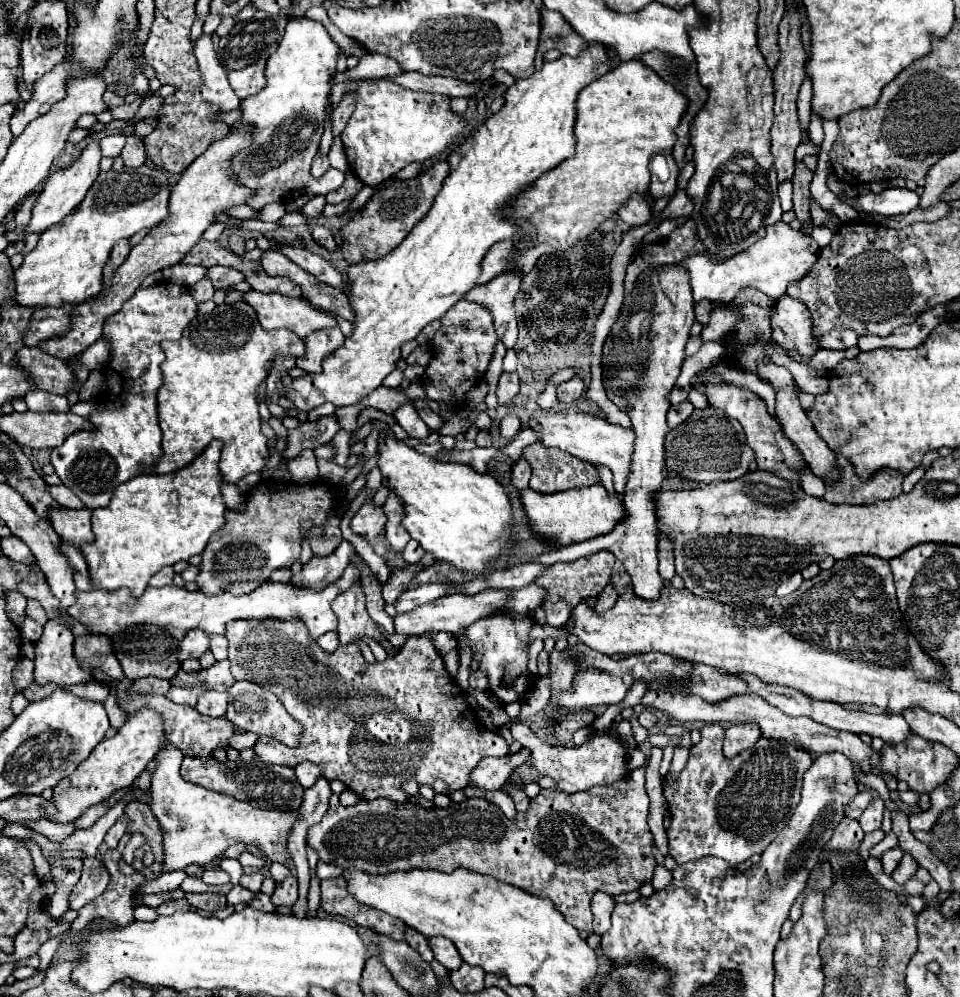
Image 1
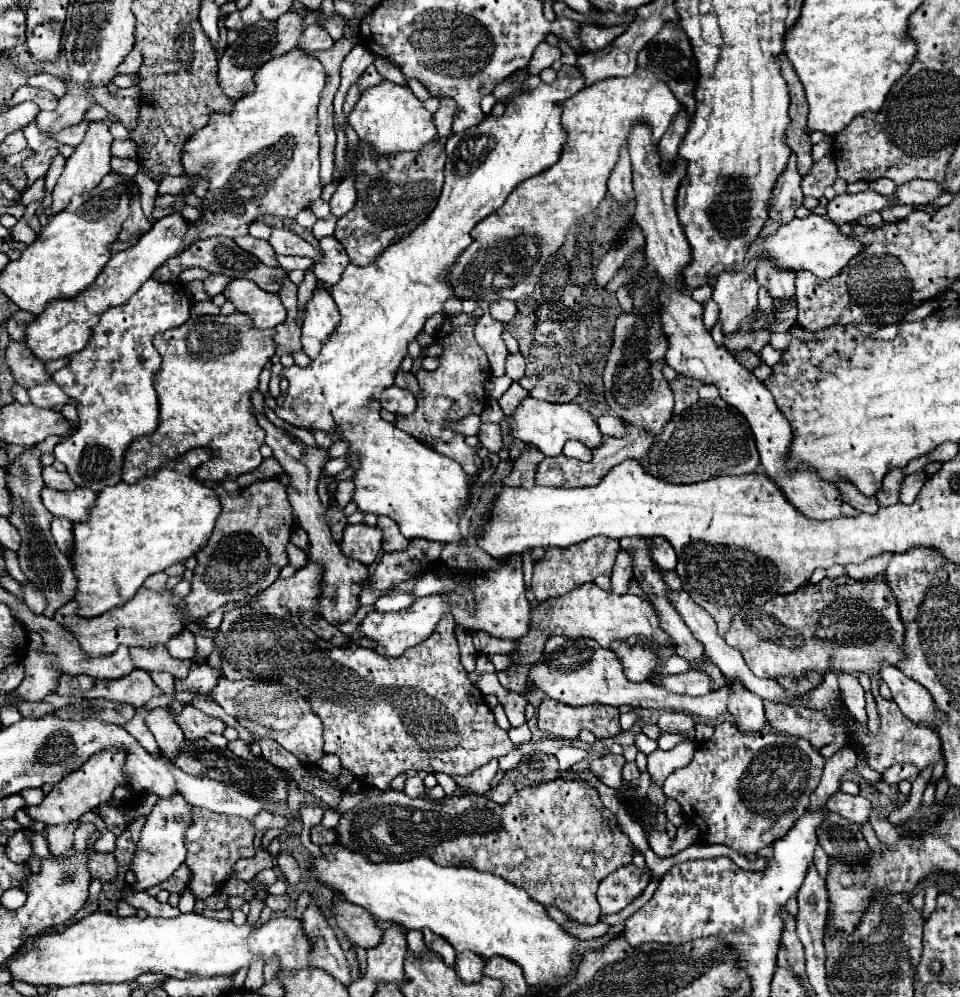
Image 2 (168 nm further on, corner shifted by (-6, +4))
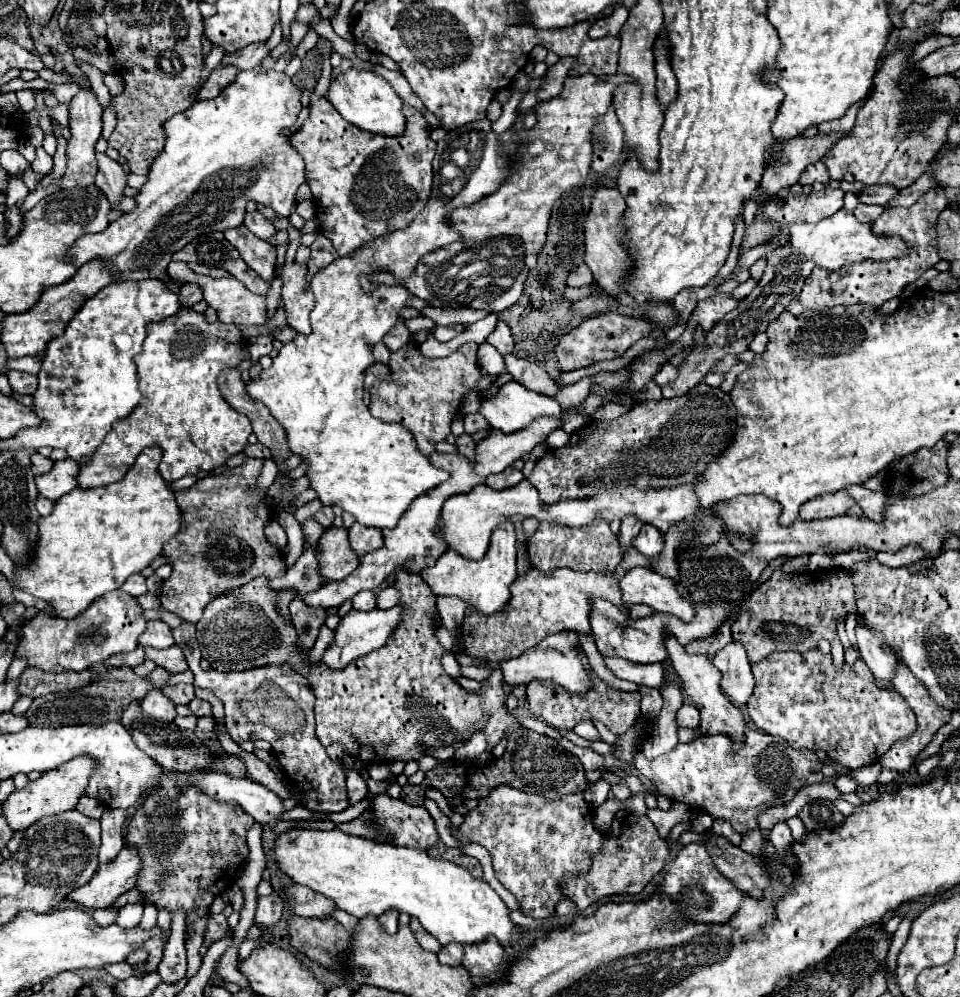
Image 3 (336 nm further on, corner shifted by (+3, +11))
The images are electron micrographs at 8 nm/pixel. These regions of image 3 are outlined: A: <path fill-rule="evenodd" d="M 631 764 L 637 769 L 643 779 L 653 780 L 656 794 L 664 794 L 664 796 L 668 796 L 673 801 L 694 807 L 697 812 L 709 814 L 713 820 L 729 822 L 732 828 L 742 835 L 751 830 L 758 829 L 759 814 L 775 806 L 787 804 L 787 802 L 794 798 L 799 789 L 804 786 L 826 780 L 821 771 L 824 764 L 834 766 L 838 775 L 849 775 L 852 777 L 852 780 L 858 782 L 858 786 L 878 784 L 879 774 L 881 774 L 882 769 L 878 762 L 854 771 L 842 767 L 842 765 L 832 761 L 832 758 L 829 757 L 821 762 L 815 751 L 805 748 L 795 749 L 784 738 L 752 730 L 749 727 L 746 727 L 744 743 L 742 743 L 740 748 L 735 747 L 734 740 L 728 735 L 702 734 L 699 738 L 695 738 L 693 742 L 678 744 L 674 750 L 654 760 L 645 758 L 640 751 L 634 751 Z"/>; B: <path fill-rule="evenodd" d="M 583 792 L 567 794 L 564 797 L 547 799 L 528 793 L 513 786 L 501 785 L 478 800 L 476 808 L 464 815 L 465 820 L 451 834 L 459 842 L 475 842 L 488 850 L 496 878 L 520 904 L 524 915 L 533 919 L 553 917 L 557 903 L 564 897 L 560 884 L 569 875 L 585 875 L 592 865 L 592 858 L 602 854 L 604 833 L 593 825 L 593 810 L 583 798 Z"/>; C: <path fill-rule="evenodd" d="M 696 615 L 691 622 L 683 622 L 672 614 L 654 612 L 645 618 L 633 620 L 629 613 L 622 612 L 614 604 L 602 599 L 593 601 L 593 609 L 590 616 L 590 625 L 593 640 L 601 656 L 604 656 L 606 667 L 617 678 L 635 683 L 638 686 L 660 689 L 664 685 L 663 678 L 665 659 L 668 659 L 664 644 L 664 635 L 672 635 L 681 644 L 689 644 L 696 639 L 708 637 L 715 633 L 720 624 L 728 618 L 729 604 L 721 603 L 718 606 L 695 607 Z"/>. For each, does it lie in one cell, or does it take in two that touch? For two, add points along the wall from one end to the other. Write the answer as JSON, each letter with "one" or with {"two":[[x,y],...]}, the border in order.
{"A":"one","B":"one","C":{"two":[[604,658],[622,657],[625,660],[642,664],[654,662],[661,662],[663,664]]}}

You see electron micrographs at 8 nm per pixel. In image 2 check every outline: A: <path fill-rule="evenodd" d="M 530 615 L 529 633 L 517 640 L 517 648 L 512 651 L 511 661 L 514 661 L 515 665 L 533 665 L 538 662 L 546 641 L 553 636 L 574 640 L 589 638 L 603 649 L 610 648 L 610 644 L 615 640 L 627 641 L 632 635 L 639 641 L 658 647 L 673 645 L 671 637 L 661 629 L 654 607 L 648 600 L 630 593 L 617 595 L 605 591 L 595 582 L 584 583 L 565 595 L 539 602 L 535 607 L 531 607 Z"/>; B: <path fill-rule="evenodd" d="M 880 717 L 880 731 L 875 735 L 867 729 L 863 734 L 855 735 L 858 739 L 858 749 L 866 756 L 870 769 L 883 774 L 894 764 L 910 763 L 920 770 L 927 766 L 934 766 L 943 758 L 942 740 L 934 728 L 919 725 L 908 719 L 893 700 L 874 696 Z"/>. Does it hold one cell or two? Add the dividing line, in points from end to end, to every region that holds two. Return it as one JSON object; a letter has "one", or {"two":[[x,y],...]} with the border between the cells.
{"A":"one","B":"one"}

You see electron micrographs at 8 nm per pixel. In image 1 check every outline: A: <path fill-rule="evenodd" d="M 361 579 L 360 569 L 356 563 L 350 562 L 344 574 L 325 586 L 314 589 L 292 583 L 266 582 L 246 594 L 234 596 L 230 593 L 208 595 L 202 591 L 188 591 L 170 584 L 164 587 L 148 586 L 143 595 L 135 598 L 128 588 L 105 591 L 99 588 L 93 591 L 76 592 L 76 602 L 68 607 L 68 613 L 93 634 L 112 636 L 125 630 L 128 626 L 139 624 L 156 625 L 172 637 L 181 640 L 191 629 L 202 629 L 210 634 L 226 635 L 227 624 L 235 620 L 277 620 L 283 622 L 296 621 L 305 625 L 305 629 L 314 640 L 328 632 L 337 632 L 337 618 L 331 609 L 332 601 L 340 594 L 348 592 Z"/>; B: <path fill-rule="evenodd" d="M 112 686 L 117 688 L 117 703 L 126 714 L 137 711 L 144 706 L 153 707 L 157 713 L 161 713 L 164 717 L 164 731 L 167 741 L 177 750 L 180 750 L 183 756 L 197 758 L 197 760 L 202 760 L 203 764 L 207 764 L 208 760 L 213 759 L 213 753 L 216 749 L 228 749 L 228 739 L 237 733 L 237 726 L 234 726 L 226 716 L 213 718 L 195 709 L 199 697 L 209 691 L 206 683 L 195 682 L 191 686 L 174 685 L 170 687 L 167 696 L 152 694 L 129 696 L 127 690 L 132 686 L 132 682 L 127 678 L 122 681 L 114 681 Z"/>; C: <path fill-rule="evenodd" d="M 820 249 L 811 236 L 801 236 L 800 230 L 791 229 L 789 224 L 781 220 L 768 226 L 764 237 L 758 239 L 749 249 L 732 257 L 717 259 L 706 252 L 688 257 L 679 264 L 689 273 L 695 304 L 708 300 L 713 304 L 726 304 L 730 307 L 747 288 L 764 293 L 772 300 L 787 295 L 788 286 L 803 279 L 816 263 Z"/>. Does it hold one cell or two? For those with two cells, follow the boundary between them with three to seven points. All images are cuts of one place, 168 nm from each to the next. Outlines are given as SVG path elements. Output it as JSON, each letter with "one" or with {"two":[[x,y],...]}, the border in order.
{"A":"one","B":{"two":[[166,698],[180,703],[194,707]]},"C":"one"}

